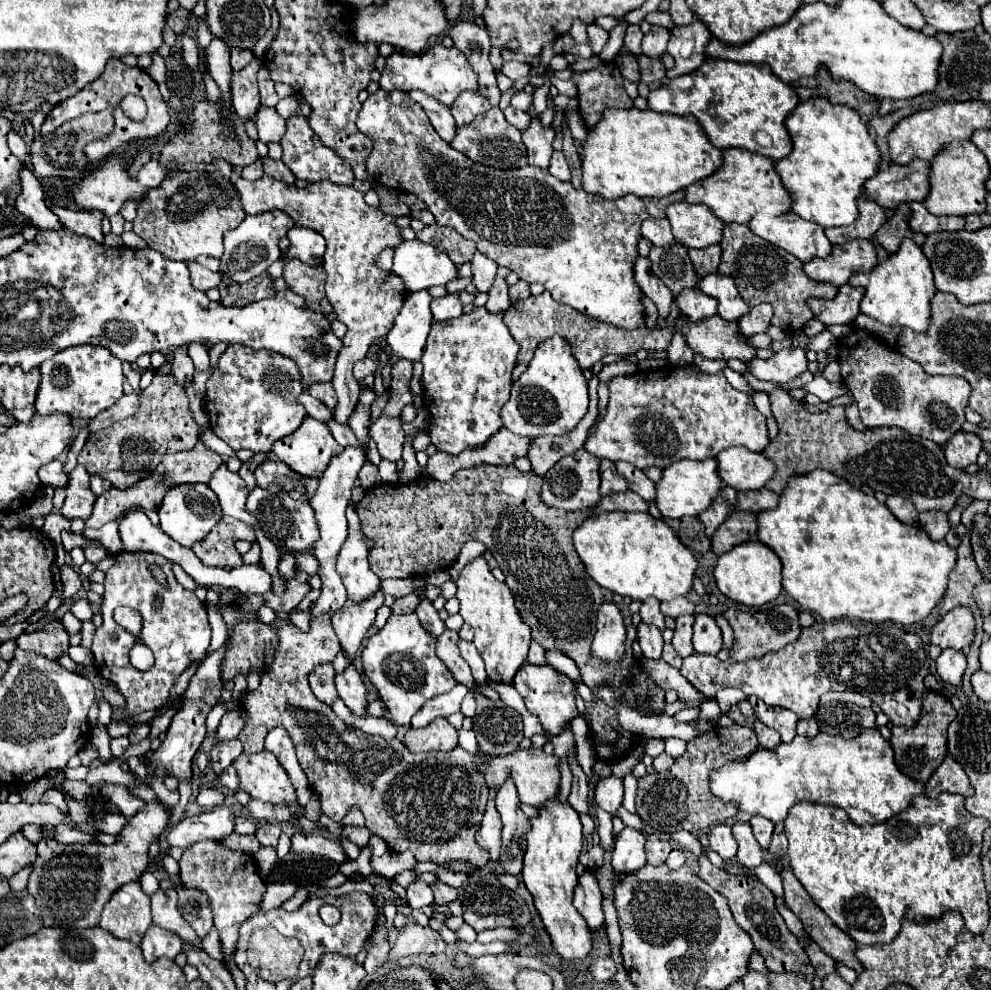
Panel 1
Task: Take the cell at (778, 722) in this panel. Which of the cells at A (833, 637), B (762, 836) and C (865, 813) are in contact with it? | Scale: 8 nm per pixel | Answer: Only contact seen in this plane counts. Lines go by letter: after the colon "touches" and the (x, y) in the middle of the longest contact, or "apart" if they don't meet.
A: touches (774, 706)
B: apart
C: touches (788, 742)

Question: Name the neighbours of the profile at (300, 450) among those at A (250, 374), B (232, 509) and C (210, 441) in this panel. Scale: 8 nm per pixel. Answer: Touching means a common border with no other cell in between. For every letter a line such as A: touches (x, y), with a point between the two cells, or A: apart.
A: touches (288, 434)
B: apart
C: apart

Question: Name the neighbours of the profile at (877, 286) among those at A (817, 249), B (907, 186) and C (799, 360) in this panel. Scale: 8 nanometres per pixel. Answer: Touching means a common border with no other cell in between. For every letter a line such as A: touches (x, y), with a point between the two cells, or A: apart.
A: apart
B: apart
C: apart

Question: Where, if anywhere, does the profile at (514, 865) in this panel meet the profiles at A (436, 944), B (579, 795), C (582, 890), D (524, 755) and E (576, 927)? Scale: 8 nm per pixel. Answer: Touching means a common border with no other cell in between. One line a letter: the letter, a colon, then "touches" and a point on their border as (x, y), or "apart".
A: apart
B: apart
C: apart
D: touches (514, 785)
E: touches (526, 844)

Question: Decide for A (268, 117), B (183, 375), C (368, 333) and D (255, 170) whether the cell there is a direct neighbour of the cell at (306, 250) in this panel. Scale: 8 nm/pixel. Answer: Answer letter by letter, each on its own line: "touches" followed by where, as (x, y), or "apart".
A: apart
B: apart
C: touches (319, 234)
D: apart

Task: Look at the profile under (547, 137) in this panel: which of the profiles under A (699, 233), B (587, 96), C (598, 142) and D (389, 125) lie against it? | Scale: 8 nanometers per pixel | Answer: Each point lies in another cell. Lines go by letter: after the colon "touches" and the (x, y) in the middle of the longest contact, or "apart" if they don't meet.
A: apart
B: apart
C: apart
D: touches (538, 166)

